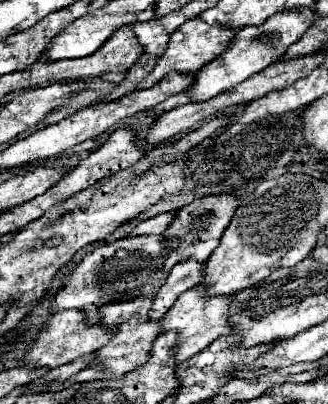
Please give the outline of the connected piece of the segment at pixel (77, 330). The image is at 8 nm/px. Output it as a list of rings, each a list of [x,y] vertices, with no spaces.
[[[61,310],[55,316],[51,316],[49,324],[39,332],[39,338],[33,342],[33,348],[29,350],[29,356],[23,360],[23,364],[45,366],[45,368],[57,368],[57,366],[69,364],[71,360],[75,360],[83,354],[91,354],[91,352],[99,350],[117,332],[115,328],[107,328],[103,324],[89,326],[85,322],[85,318],[87,318],[85,310]]]

